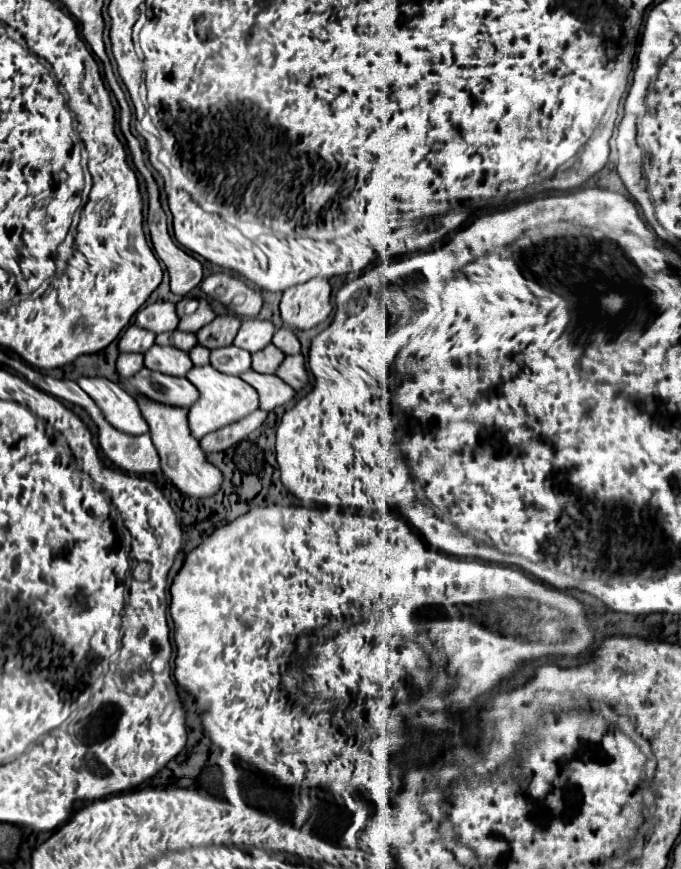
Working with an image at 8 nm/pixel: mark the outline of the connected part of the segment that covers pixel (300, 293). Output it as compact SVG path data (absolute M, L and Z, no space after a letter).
M312 278L300 286L288 288L280 302L284 324L298 330L310 330L318 326L332 312L330 294L330 282L324 278Z

